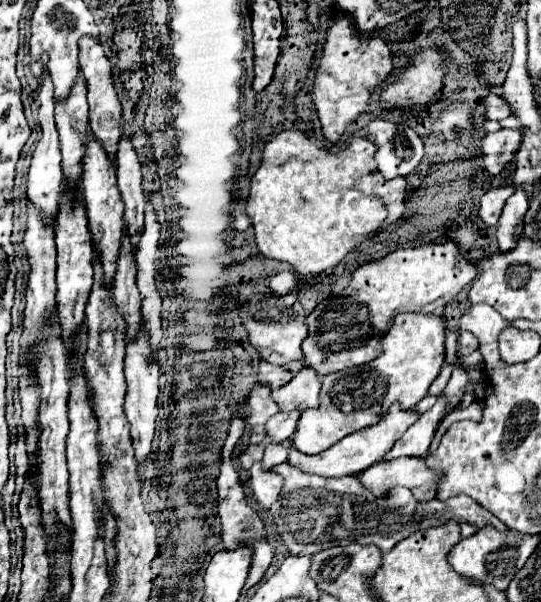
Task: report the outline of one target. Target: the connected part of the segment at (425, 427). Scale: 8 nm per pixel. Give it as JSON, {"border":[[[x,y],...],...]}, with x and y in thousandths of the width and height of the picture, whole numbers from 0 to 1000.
{"border":[[[810,656],[810,666],[802,669],[799,679],[791,679],[787,686],[780,686],[769,699],[769,706],[762,706],[721,746],[721,752],[710,759],[710,766],[754,756],[754,759],[780,759],[802,726],[802,716],[810,709],[810,703],[821,693],[828,663],[821,656]]]}

